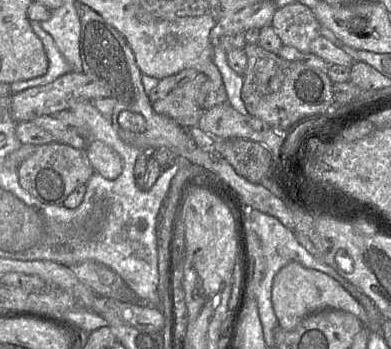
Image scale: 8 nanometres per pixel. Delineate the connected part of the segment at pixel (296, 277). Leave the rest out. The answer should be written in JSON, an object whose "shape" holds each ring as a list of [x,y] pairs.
{"shape":[[[291,262],[279,270],[273,280],[272,305],[278,325],[284,330],[294,329],[307,315],[324,309],[334,309],[355,315],[367,325],[367,314],[362,305],[342,285],[329,275]]]}

